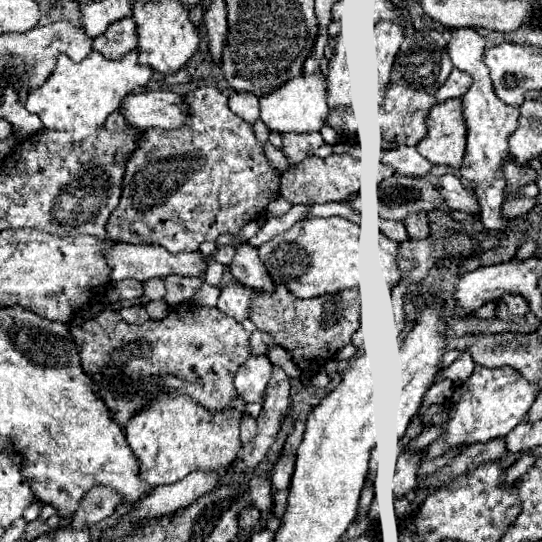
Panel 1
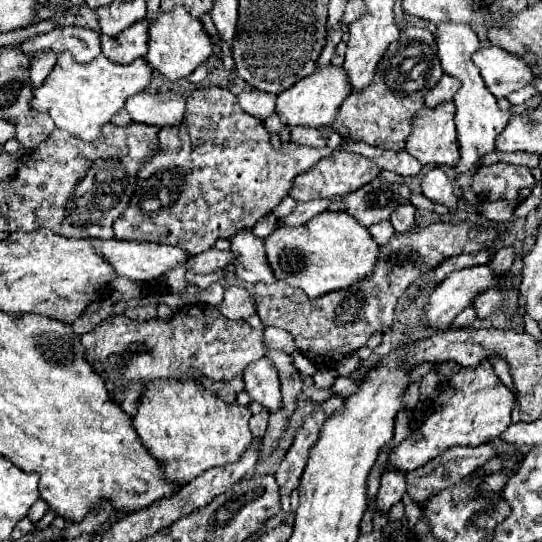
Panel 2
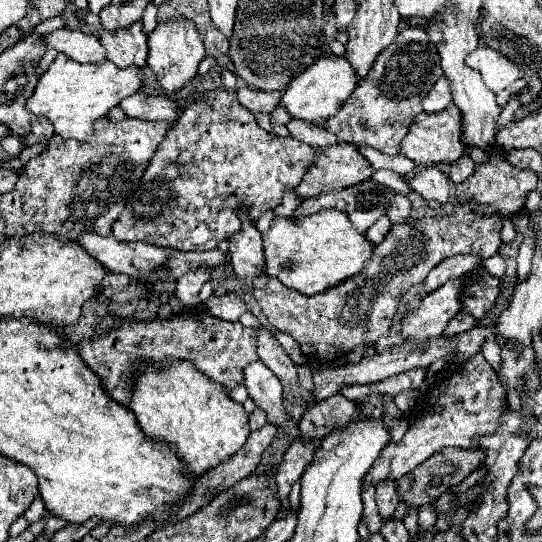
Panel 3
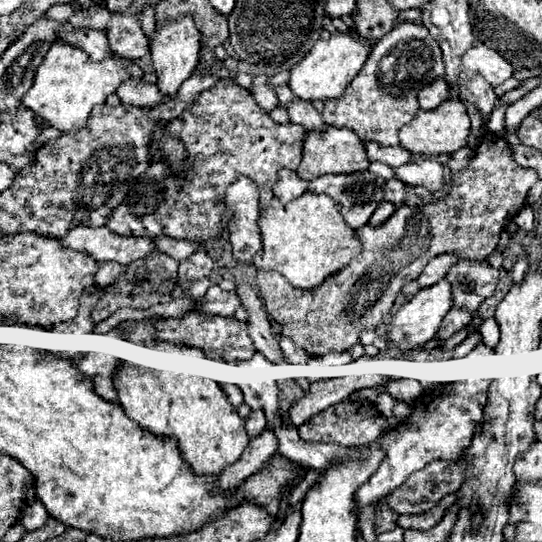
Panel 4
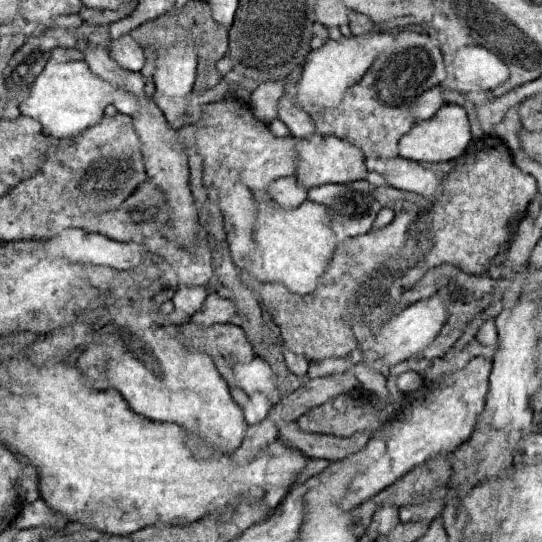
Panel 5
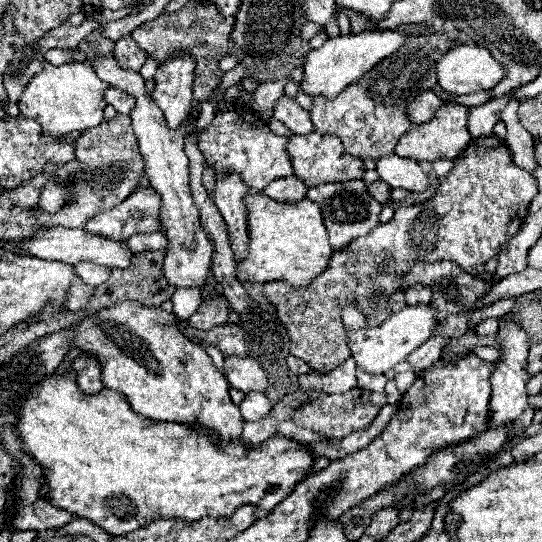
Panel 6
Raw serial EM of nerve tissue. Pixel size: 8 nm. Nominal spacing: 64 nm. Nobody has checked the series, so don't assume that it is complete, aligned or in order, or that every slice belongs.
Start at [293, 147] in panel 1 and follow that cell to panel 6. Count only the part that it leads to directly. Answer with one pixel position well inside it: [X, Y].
[288, 111]

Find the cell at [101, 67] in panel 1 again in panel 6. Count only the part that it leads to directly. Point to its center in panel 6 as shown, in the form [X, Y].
[66, 99]

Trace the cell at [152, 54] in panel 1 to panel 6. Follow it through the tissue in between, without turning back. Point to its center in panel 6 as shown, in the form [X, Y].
[174, 81]

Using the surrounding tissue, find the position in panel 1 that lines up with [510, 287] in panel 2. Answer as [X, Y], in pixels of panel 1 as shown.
[524, 287]

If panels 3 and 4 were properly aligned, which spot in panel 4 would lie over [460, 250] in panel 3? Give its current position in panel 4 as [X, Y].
[460, 241]

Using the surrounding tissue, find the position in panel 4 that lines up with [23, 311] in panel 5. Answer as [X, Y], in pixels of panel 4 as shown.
[23, 304]

